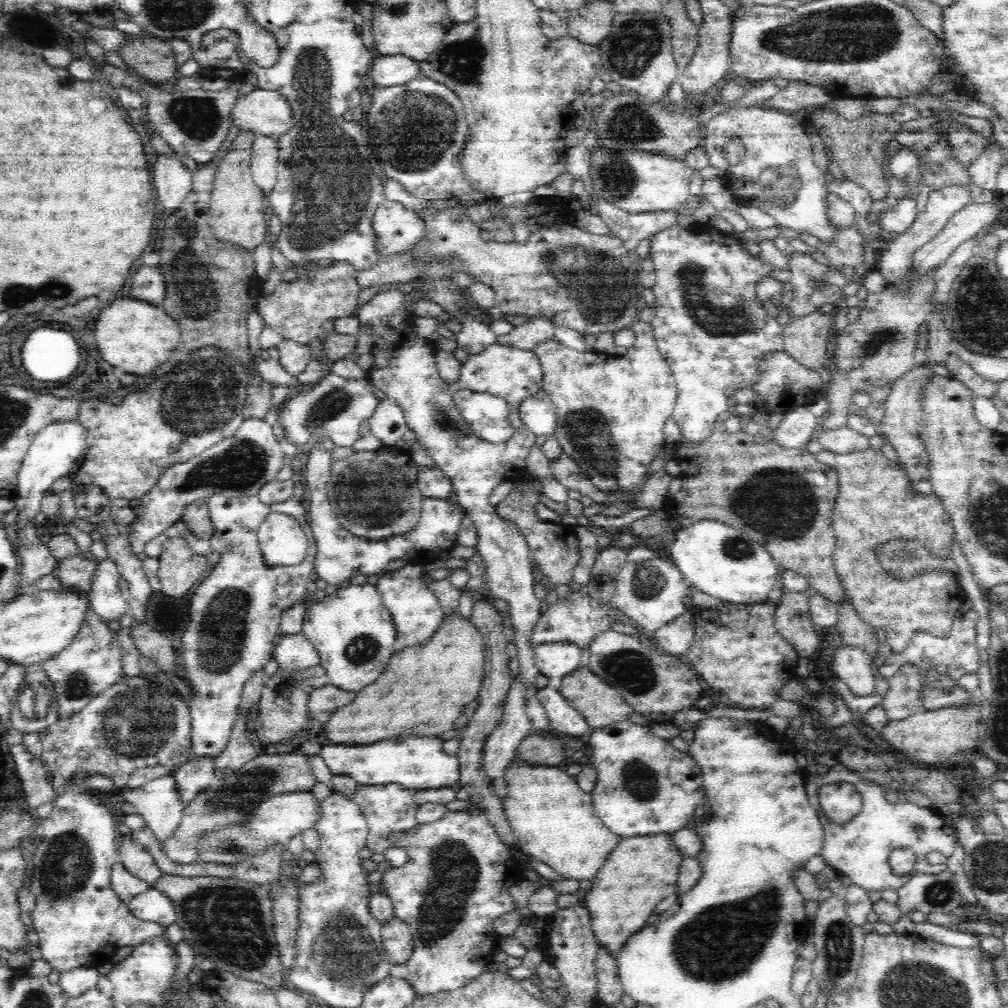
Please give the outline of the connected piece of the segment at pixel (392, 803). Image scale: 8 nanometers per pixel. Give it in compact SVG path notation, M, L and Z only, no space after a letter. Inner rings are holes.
M357 784L353 801L360 807L367 824L367 837L364 847L370 850L371 854L378 854L388 850L386 836L394 831L412 830L416 826L415 814L419 808L414 799L414 791L406 790L399 784Z

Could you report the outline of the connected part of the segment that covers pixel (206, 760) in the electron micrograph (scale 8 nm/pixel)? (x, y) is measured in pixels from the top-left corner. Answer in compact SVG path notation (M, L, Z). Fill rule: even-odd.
M192 756L180 768L174 772L183 802L187 805L198 791L206 788L213 780L215 770L215 760L213 756Z

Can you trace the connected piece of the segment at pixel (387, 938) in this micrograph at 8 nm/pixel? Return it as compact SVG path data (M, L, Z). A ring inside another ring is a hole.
M392 918L381 932L382 943L388 961L394 966L404 966L415 947L415 936L403 920Z

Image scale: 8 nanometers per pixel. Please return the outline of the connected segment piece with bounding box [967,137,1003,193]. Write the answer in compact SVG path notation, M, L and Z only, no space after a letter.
M989 137L985 153L967 168L970 183L982 190L996 193L997 174L1000 166L1003 165L1000 160L1002 157L1000 157L998 145L994 143L994 137Z

